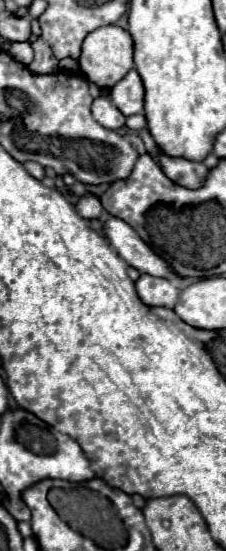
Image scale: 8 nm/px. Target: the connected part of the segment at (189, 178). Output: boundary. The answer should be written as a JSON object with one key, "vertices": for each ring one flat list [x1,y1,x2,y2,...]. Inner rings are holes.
{"vertices":[[160,153,160,165,168,179,176,181,176,185,184,185,186,189,198,189,204,185,204,177,208,177,208,167,204,163,194,163,182,157,168,157]]}

